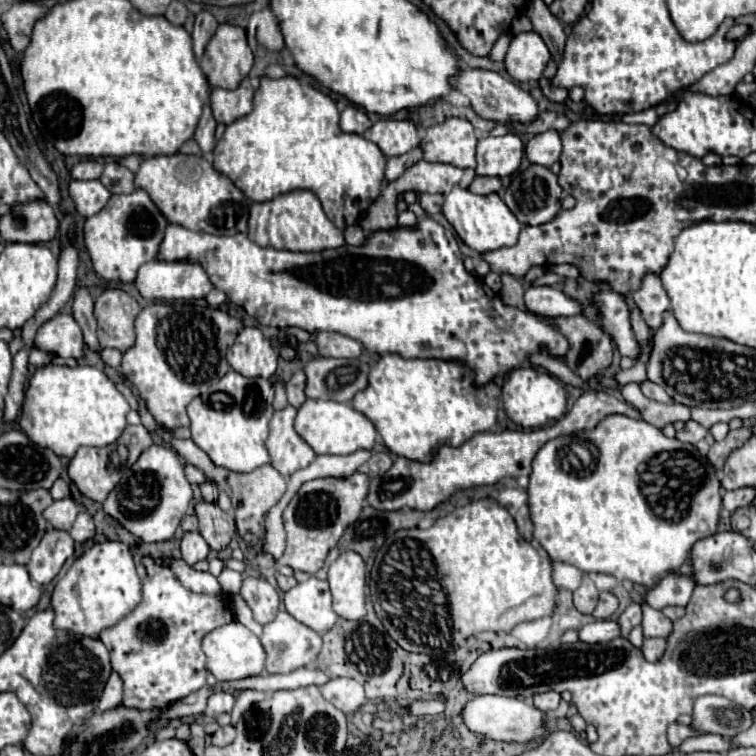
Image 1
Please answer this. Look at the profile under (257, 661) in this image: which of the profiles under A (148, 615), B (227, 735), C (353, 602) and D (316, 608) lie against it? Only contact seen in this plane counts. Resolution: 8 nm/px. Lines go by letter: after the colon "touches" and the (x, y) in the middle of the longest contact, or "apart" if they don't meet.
A: touches (202, 640)
B: apart
C: apart
D: apart

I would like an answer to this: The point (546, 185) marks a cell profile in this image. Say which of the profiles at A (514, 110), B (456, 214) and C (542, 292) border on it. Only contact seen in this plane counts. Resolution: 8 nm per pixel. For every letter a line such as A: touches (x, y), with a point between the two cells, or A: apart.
A: apart
B: touches (512, 212)
C: apart

